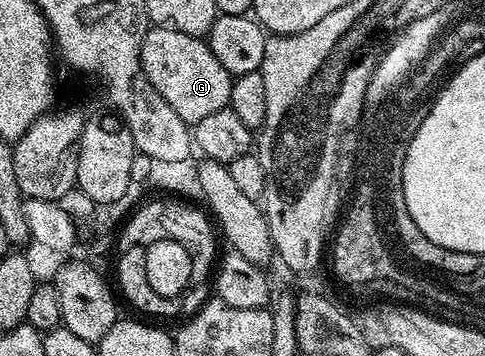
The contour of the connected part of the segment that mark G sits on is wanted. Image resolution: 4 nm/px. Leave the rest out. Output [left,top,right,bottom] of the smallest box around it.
[139,26,233,126]

